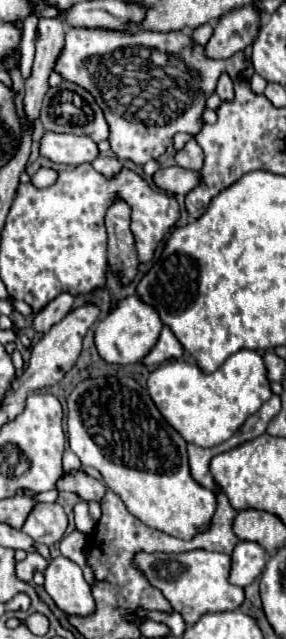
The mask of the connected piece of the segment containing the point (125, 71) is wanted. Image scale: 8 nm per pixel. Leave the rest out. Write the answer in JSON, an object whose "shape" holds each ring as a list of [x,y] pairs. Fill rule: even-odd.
{"shape":[[[67,28],[67,34],[65,34],[65,48],[55,64],[55,72],[59,72],[65,80],[69,82],[75,82],[79,84],[81,88],[85,88],[87,92],[93,94],[95,102],[103,108],[105,112],[105,118],[107,118],[107,124],[111,128],[111,134],[109,134],[109,142],[111,142],[111,150],[117,154],[117,158],[125,158],[125,160],[131,160],[135,166],[143,166],[145,162],[153,160],[153,158],[159,158],[167,146],[173,142],[173,136],[177,132],[189,132],[195,136],[195,132],[199,132],[199,128],[203,128],[203,112],[205,112],[205,102],[207,98],[215,92],[217,88],[217,80],[221,74],[229,74],[231,78],[243,78],[247,80],[241,72],[249,66],[247,58],[243,52],[237,52],[235,56],[227,58],[227,60],[211,60],[207,56],[203,56],[203,46],[201,44],[195,44],[191,40],[191,36],[183,34],[183,32],[149,32],[149,30],[107,30],[107,28]]]}

